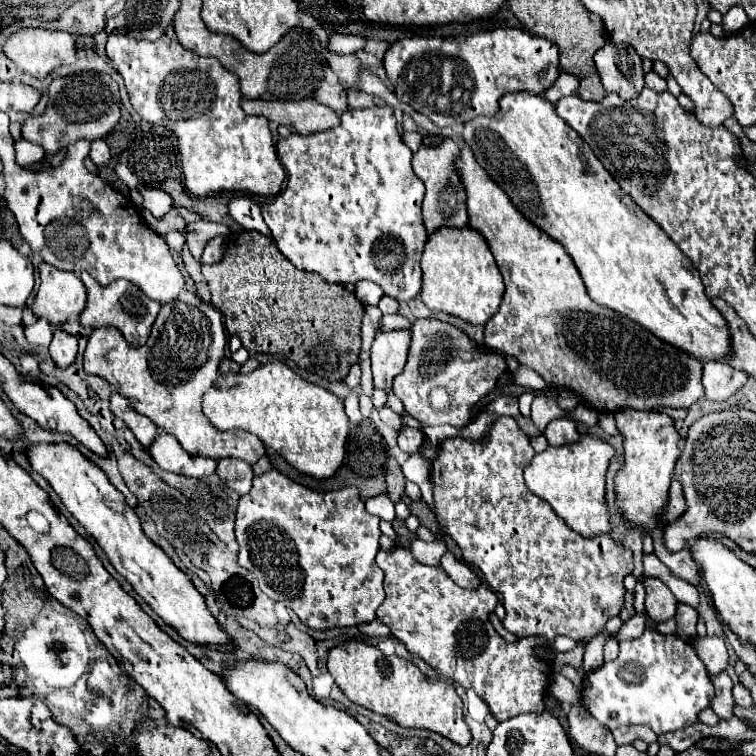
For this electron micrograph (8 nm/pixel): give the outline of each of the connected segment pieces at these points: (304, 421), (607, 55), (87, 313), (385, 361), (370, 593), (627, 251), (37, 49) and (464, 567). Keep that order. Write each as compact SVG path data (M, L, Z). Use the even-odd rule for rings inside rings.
M283 361L259 365L249 375L219 375L203 397L203 411L219 431L249 431L275 449L291 467L311 477L327 479L343 463L349 433L343 399L301 379Z
M605 43L595 53L595 65L607 93L617 93L621 99L631 99L643 89L643 69L637 51L629 45Z
M83 271L81 281L87 289L87 307L81 313L81 323L89 325L93 329L113 325L115 329L119 329L123 333L123 337L127 339L127 343L131 347L145 345L149 331L151 331L151 327L153 327L153 323L159 315L161 303L149 299L141 289L137 289L133 283L129 283L125 279L119 279L119 281L113 281L111 285L107 285L107 287L101 287L99 283L95 283L95 279L91 279L91 275L87 271Z
M393 329L379 333L371 347L371 367L375 387L391 391L393 377L403 371L407 363L407 351L411 345L409 329Z
M273 469L267 475L255 477L251 491L239 499L235 519L239 565L257 577L267 597L285 603L307 627L353 627L375 619L377 607L385 601L383 571L375 563L381 537L379 523L381 519L377 515L367 513L357 487L315 493Z
M515 91L515 93L505 93L499 101L499 111L493 117L475 117L469 123L465 123L463 129L463 141L471 147L477 163L493 177L493 181L509 195L509 199L513 201L513 205L531 221L535 223L539 229L543 229L549 237L553 237L555 241L559 241L563 245L563 249L567 251L567 255L573 259L589 297L603 307L609 307L629 319L633 319L635 323L639 323L641 327L649 329L653 335L657 335L659 339L663 339L665 343L671 343L699 359L725 359L729 353L729 329L725 325L725 319L719 317L719 311L711 305L711 301L705 297L703 293L703 283L699 279L699 273L695 271L695 267L691 265L691 261L679 251L679 247L661 231L661 227L649 219L635 203L629 195L623 197L623 189L615 183L615 179L611 177L611 173L599 163L599 159L595 157L595 153L591 151L591 147L587 143L583 143L583 139L579 139L579 133L575 133L571 127L567 127L567 123L563 123L563 119L559 119L559 115L555 113L555 105L551 105L543 95L535 95L535 93L527 93L527 91Z
M27 27L9 37L9 43L5 43L5 55L17 63L19 69L25 73L45 79L53 69L61 65L71 65L77 61L77 45L75 39L65 33L65 31L49 31L49 29L37 29L37 27Z
M449 551L441 559L441 569L447 571L447 575L451 575L451 579L455 579L455 583L463 589L475 589L481 585L481 579L477 577L477 573L465 561L457 559Z

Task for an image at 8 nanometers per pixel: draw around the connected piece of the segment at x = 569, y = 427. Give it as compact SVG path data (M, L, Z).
M555 419L555 421L551 421L547 425L545 437L547 437L551 447L561 447L561 445L577 443L581 433L579 433L575 421L571 421L571 419Z

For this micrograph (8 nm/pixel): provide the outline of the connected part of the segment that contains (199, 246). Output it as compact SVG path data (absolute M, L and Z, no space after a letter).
M197 221L197 223L189 223L189 233L185 233L185 239L187 239L187 247L191 251L191 255L201 261L201 255L203 255L203 249L205 249L205 243L209 239L214 238L216 235L224 237L229 235L229 228L226 225L209 222L209 221Z

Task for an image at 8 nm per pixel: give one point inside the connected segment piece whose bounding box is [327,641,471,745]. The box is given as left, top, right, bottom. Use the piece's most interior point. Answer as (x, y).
(394, 687)

